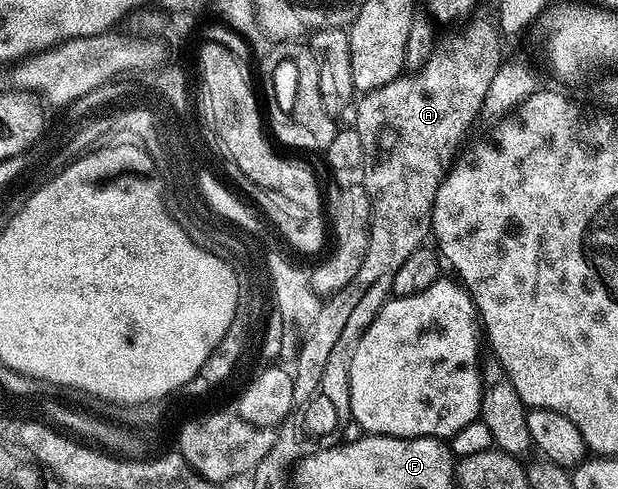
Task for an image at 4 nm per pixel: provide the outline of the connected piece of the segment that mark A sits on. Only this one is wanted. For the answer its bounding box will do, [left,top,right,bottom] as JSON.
[355,53,495,310]

